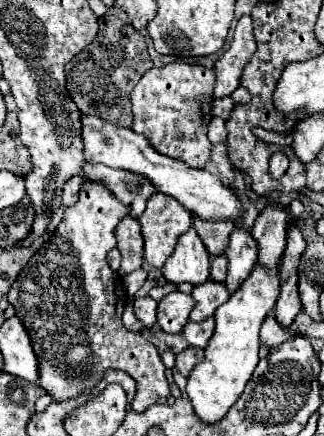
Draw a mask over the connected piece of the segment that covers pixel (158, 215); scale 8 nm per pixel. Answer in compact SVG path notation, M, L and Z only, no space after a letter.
M154 194L144 214L138 218L144 236L144 258L154 268L162 268L176 248L178 238L192 226L192 214L166 194Z

